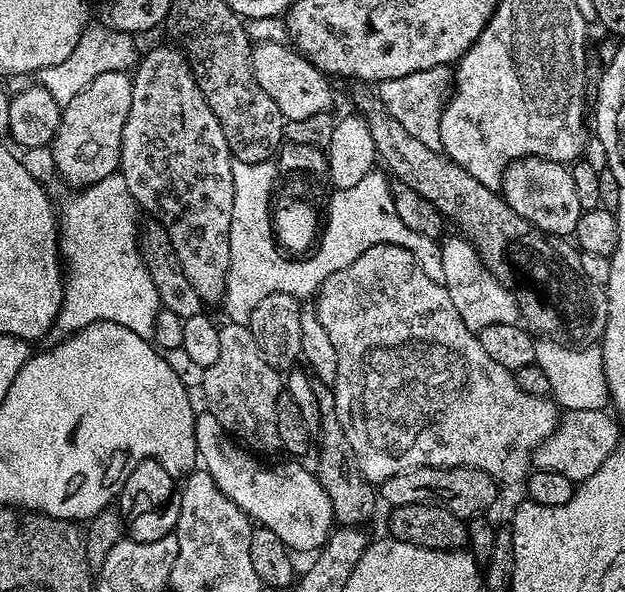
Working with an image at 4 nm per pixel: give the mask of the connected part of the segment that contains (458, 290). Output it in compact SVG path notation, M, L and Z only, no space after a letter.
M445 237L439 243L441 246L438 246L438 253L442 256L444 287L450 292L450 300L454 300L454 308L458 308L458 316L462 316L462 324L466 324L466 328L470 328L473 332L478 332L482 328L490 328L490 324L519 323L520 309L511 290L504 287L488 271L486 264L482 264L478 252L467 238L455 237L448 239Z

